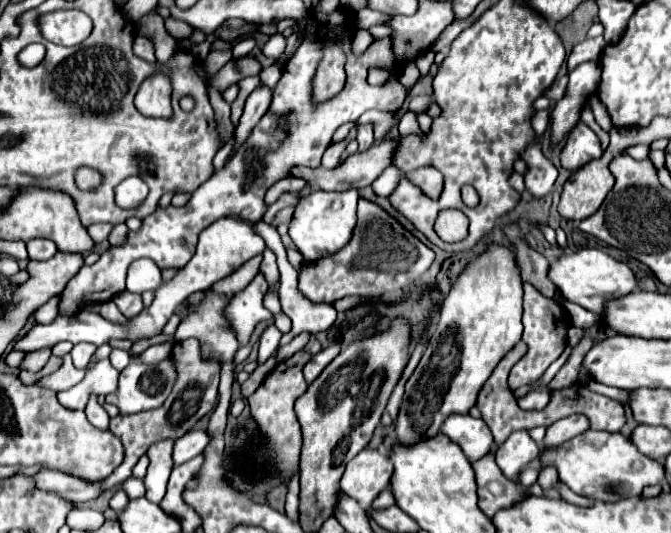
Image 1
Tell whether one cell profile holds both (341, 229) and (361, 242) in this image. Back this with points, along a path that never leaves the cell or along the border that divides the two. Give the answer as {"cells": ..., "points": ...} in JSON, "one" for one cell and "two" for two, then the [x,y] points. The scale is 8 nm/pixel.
{"cells":"two","points":[[307,262],[330,258],[348,245],[352,240],[354,229],[357,227],[359,198]]}

